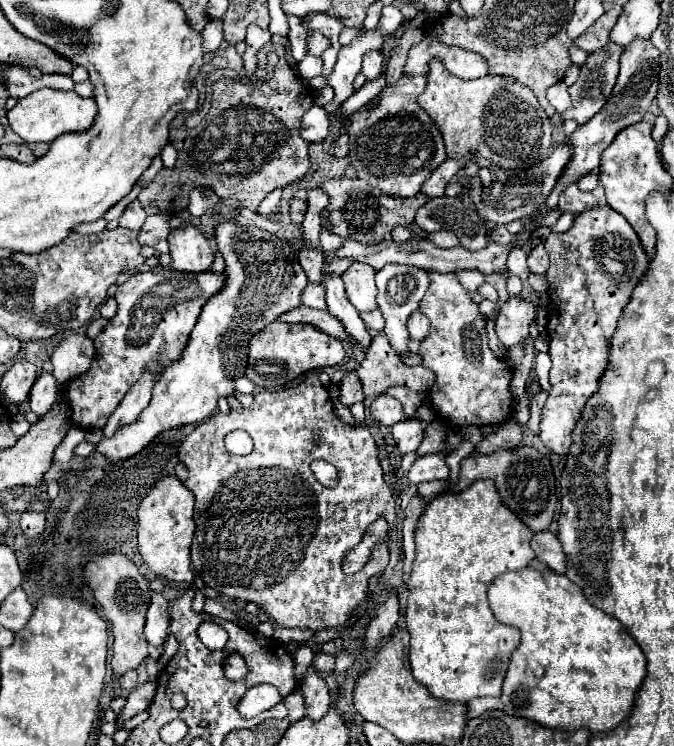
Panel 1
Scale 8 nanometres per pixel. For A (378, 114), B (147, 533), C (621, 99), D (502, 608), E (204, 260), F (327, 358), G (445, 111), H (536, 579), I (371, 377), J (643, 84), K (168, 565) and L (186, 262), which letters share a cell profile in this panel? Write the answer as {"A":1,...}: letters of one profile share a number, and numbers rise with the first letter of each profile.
{"A":1,"B":2,"C":3,"D":4,"E":5,"F":6,"G":7,"H":4,"I":8,"J":3,"K":2,"L":5}

